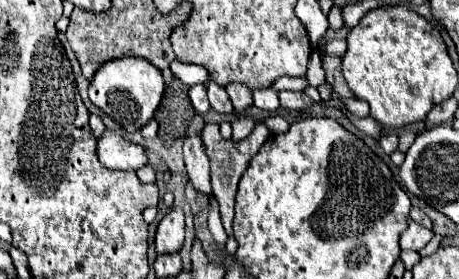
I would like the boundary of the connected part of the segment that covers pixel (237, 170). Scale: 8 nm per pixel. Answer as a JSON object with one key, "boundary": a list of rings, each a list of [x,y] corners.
{"boundary":[[[207,123],[205,129],[201,131],[201,137],[203,137],[203,143],[207,147],[207,155],[211,159],[211,187],[213,187],[213,193],[219,201],[219,207],[221,207],[221,221],[223,221],[223,227],[227,231],[227,235],[231,237],[233,235],[233,229],[231,229],[231,223],[233,223],[233,205],[235,205],[235,193],[237,193],[237,183],[243,175],[243,171],[247,169],[249,161],[257,151],[259,147],[265,143],[265,139],[269,137],[269,129],[265,127],[265,123],[259,123],[253,133],[247,137],[247,151],[246,154],[239,150],[237,143],[231,143],[231,141],[225,141],[219,133],[219,125],[217,123]]]}

